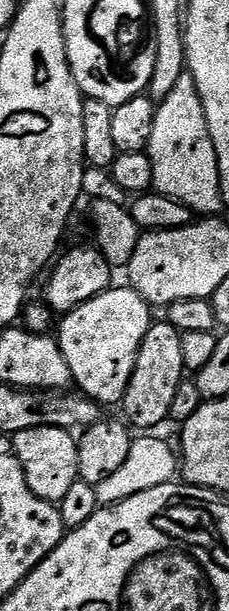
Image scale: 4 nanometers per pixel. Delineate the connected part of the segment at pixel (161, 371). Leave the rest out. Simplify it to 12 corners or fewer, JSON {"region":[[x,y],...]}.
{"region":[[155,321],[120,403],[135,431],[169,419],[182,333]]}

